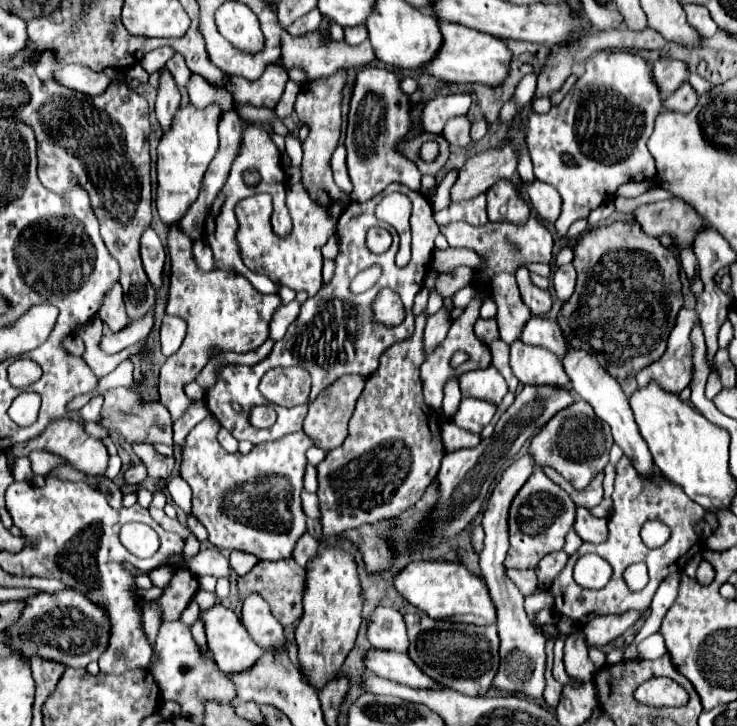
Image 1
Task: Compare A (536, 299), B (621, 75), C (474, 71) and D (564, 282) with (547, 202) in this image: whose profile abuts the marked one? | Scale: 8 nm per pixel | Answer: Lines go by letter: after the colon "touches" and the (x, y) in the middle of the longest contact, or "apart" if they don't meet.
A: apart
B: touches (559, 194)
C: apart
D: apart

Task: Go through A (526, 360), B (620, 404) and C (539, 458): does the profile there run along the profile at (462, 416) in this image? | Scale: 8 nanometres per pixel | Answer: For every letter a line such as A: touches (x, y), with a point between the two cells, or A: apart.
A: apart
B: apart
C: apart

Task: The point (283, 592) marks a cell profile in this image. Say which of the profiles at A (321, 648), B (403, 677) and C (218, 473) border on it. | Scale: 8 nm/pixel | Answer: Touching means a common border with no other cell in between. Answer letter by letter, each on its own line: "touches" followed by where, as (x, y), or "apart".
A: touches (302, 596)
B: apart
C: touches (275, 560)

